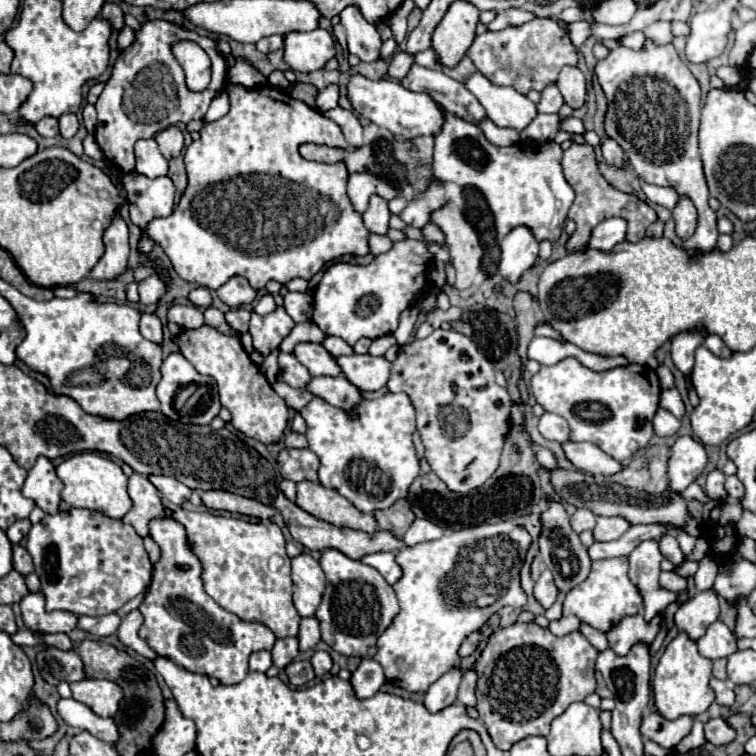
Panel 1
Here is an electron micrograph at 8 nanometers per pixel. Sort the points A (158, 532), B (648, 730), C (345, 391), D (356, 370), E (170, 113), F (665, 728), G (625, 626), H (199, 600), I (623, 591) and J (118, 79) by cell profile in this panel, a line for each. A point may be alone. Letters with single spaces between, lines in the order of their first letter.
A H
B F
C
D
E J
G
I

